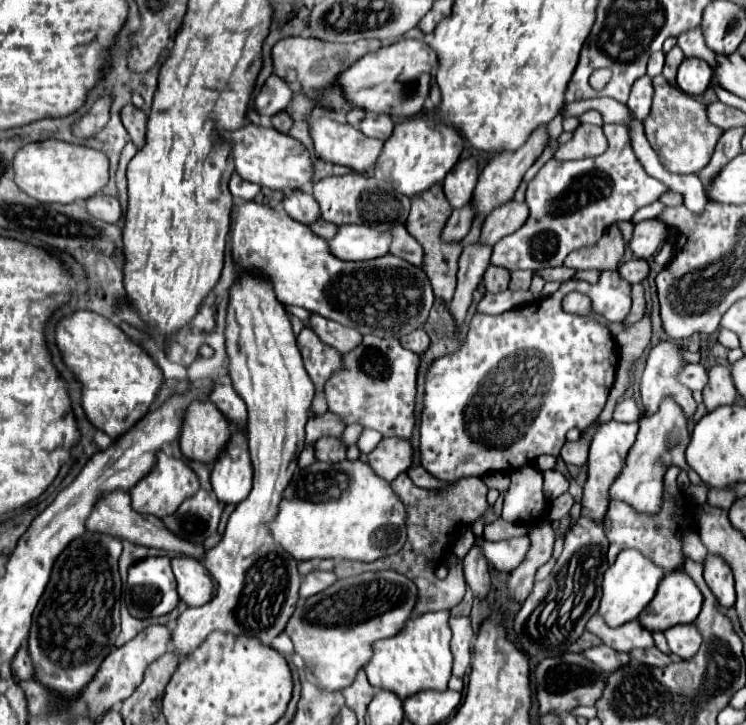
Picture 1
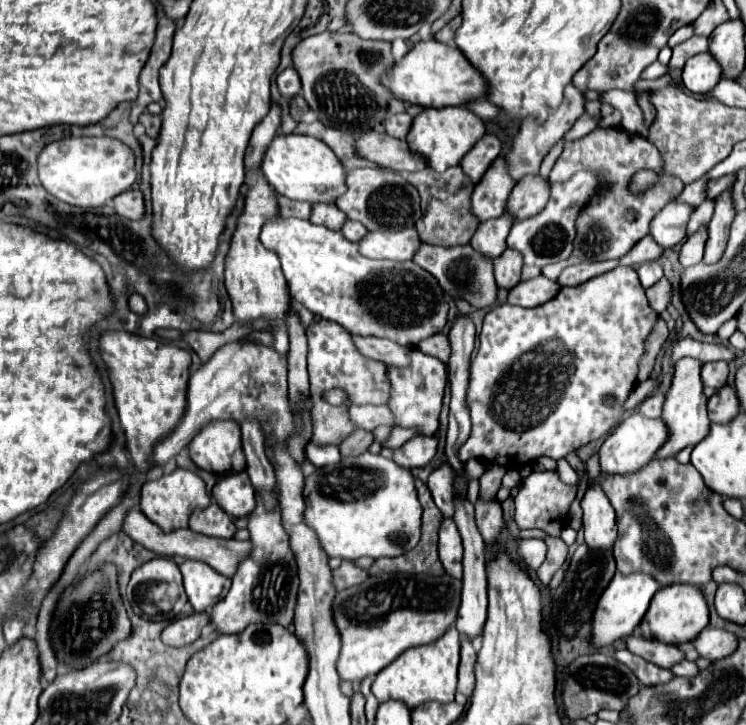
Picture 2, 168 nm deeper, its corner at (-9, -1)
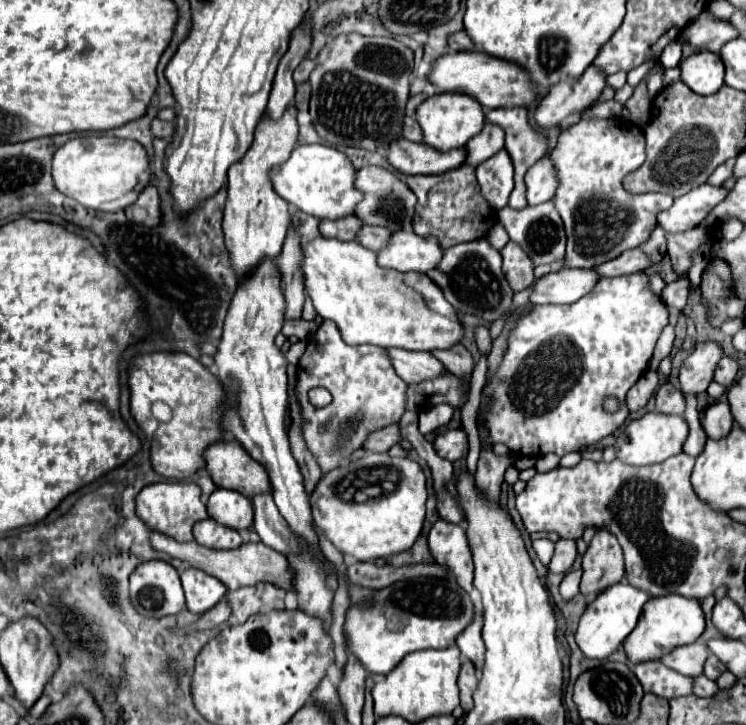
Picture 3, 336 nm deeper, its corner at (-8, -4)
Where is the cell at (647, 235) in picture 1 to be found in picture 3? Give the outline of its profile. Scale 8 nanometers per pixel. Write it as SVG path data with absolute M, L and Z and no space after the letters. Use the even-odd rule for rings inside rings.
M705 183L693 189L691 193L675 199L675 203L669 209L659 213L657 221L667 233L681 233L681 231L693 229L727 195L729 195L729 189L725 189L723 185L715 187L715 185Z

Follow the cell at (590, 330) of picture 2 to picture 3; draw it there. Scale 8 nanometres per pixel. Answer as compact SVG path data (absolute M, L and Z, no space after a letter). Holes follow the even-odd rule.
M645 273L603 277L587 297L571 305L535 305L531 313L521 315L517 327L511 331L501 367L483 389L481 405L491 407L485 417L491 443L505 443L519 455L543 457L555 453L563 457L615 433L629 415L625 395L647 371L655 343L667 323L669 309L663 299L651 291ZM609 395L619 399L619 409L613 413L603 407Z

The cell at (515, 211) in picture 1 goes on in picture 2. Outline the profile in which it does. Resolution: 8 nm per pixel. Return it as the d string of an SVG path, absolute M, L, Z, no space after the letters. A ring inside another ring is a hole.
M540 176L536 178L524 178L524 182L516 184L510 192L510 198L506 202L506 212L514 218L514 222L522 222L526 218L532 218L544 210L548 202L548 182Z

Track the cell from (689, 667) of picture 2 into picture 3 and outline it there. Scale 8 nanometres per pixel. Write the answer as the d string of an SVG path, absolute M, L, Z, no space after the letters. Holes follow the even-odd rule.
M705 675L695 677L695 689L693 689L695 695L699 695L699 697L713 697L717 691L719 691L719 687L717 687L715 681L709 681Z

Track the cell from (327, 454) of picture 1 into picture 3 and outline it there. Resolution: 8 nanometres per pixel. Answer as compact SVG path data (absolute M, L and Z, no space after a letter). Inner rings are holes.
M391 423L375 433L369 435L365 449L373 451L373 453L387 453L393 445L397 445L401 441L401 431L399 431L399 423Z

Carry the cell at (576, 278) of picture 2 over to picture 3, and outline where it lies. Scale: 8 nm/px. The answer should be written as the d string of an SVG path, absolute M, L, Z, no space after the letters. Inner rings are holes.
M631 249L627 253L621 253L615 261L607 261L597 267L601 277L615 277L615 275L629 275L629 273L639 273L645 271L653 265L653 261L639 249Z

